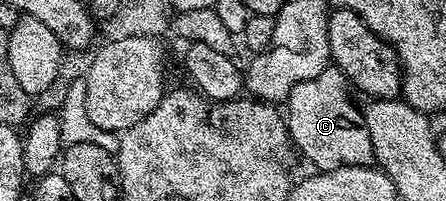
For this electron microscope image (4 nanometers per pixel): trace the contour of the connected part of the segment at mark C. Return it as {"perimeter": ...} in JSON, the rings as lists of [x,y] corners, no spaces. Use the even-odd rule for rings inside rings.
{"perimeter":[[[328,68],[321,72],[321,76],[313,76],[313,80],[301,80],[289,92],[285,100],[285,121],[287,134],[291,138],[291,145],[299,150],[312,162],[316,171],[332,170],[342,166],[370,166],[374,163],[373,140],[369,140],[369,128],[363,119],[362,109],[347,95],[349,83],[340,70]]]}

